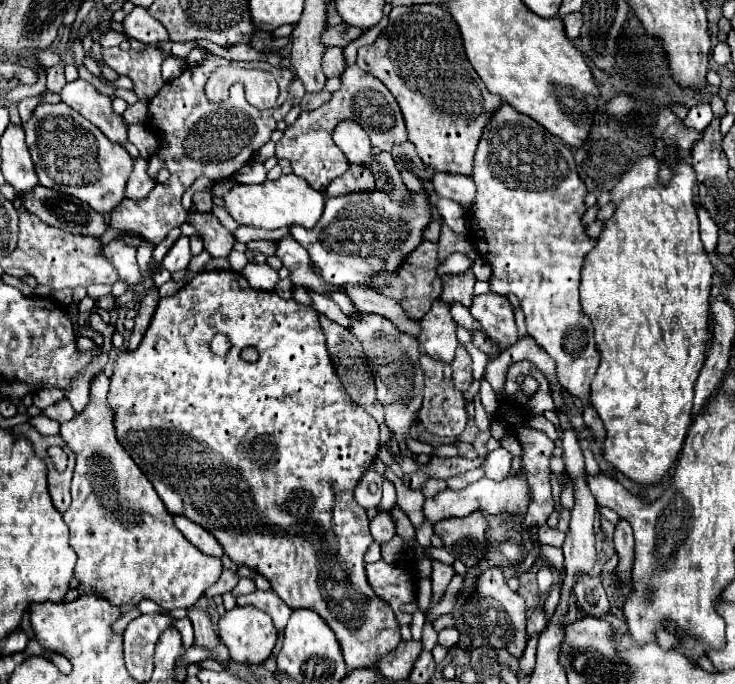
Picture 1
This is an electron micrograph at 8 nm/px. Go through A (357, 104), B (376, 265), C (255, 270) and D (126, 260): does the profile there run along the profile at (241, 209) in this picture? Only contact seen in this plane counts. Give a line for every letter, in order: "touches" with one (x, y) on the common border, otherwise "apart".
A: touches (308, 183)
B: touches (316, 221)
C: apart
D: apart

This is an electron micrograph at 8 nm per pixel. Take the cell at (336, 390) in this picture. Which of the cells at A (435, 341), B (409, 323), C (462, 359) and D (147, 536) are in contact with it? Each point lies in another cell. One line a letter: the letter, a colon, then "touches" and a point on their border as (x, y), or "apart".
A: apart
B: apart
C: apart
D: touches (130, 455)

